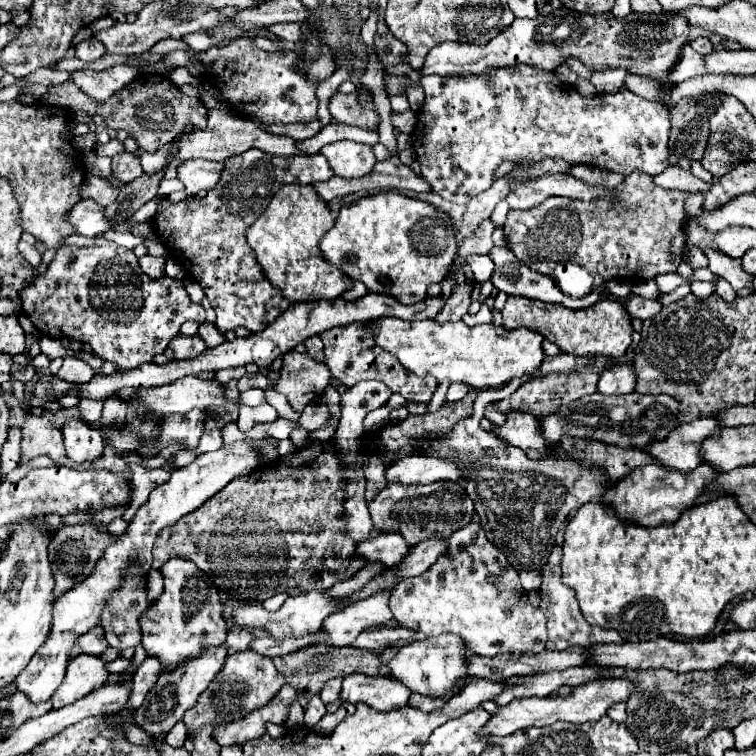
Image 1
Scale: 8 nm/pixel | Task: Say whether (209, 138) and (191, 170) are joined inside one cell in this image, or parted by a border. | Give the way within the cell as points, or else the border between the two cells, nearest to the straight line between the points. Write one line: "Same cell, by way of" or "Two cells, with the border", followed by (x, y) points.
Two cells, with the border (184, 161), (194, 159), (205, 159), (208, 161), (225, 162)

